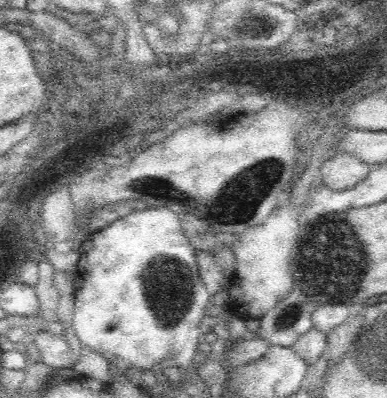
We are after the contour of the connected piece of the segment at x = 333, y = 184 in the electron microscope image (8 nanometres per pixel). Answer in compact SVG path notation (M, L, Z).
M338 150L332 158L324 160L320 166L324 186L338 190L338 192L358 186L368 176L368 172L370 172L370 166L366 162L358 160L352 154L344 154Z

